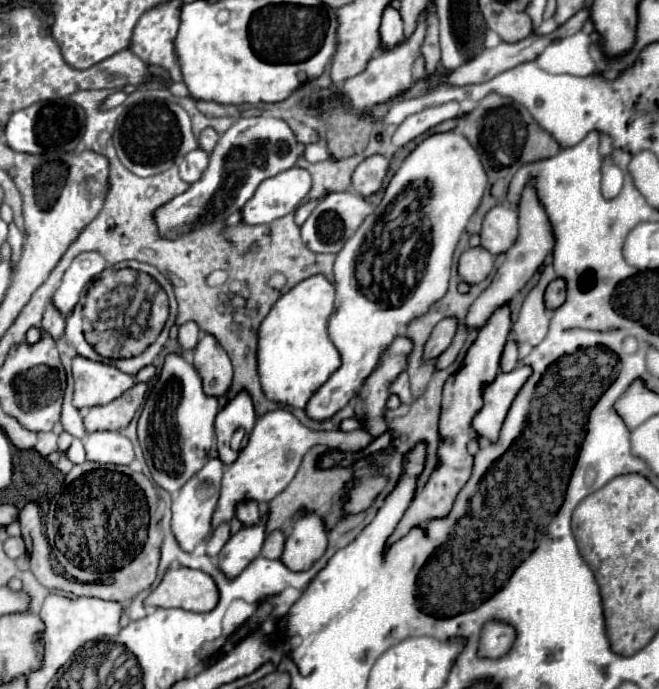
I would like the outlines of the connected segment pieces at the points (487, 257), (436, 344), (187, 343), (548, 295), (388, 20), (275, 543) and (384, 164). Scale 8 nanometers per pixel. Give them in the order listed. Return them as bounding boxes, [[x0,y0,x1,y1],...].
[[459,246,495,284],[423,318,459,360],[179,322,199,350],[545,278,565,310],[381,6,403,48],[261,530,285,558],[353,154,389,196]]

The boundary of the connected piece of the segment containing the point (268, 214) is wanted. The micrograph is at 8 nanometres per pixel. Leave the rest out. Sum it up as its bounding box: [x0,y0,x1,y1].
[243,166,311,224]

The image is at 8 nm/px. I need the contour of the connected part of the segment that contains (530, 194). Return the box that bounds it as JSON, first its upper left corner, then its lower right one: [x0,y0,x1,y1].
[465,182,555,328]

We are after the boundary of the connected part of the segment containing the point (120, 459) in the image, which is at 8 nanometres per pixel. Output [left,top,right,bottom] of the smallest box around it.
[83,430,133,464]

